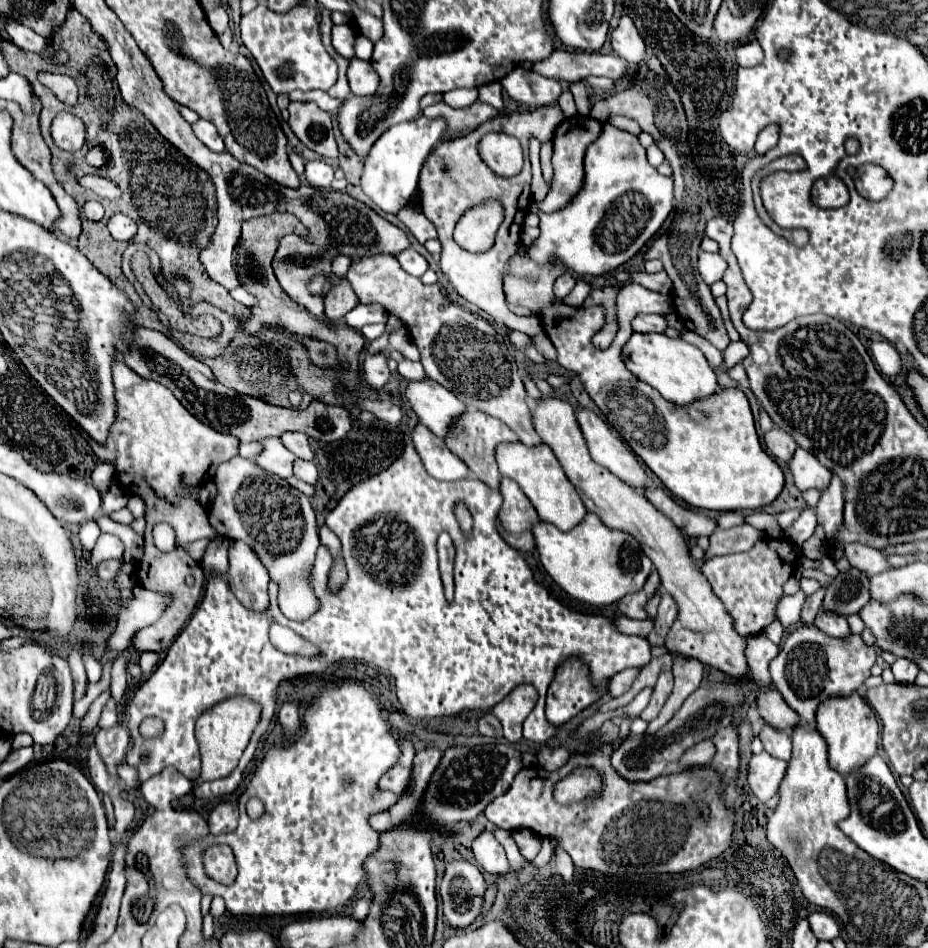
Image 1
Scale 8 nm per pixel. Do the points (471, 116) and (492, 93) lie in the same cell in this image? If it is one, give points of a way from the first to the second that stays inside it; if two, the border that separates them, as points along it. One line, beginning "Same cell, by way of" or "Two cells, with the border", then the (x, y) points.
Two cells, with the border (477, 102), (480, 102), (481, 104), (491, 105), (492, 107), (496, 107), (496, 109), (501, 111)

